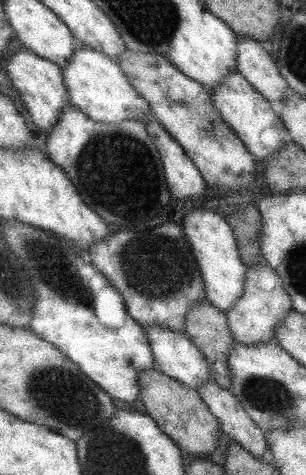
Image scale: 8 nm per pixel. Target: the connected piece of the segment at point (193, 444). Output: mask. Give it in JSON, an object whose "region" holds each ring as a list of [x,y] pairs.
{"region":[[[154,369],[142,374],[141,399],[147,413],[184,451],[196,457],[196,455],[212,455],[218,449],[221,423],[198,390]]]}

